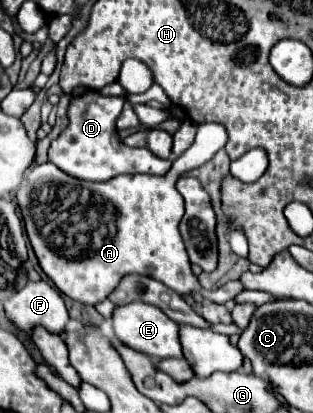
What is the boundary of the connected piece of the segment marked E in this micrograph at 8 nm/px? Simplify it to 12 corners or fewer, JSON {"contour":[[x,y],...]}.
{"contour":[[144,302],[116,306],[114,334],[152,358],[182,356],[180,326]]}

